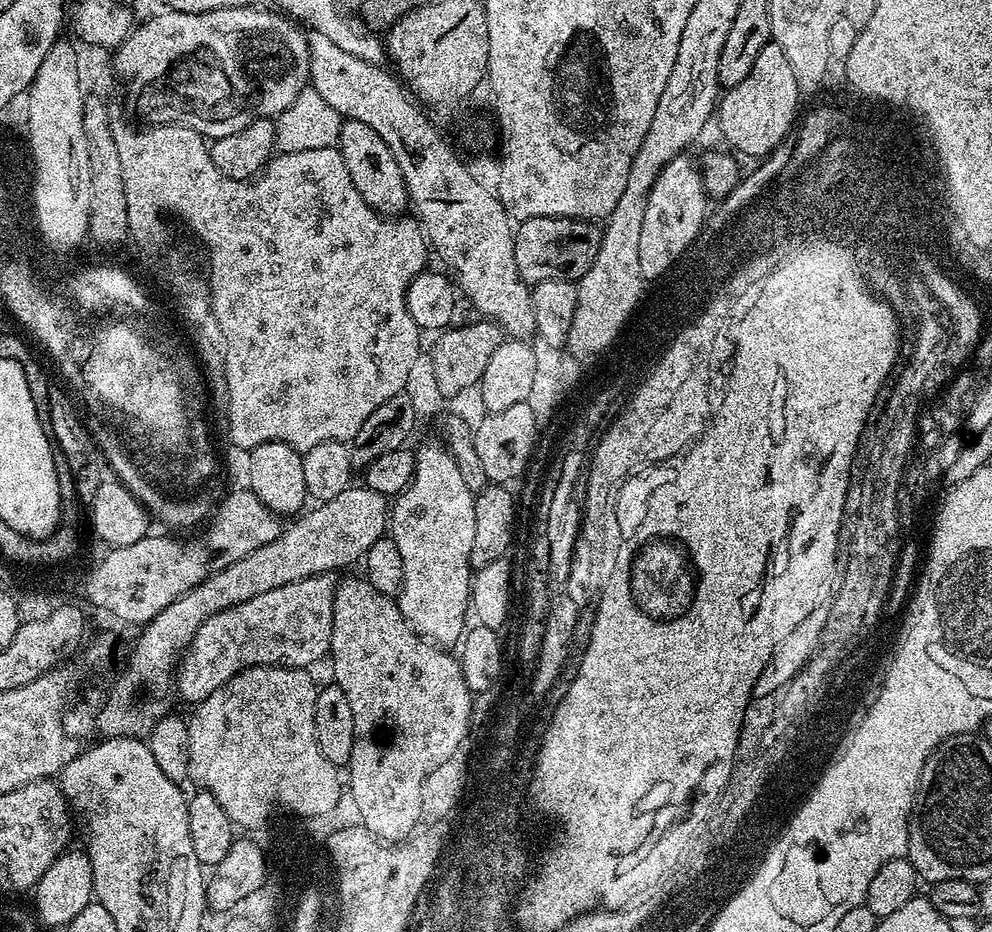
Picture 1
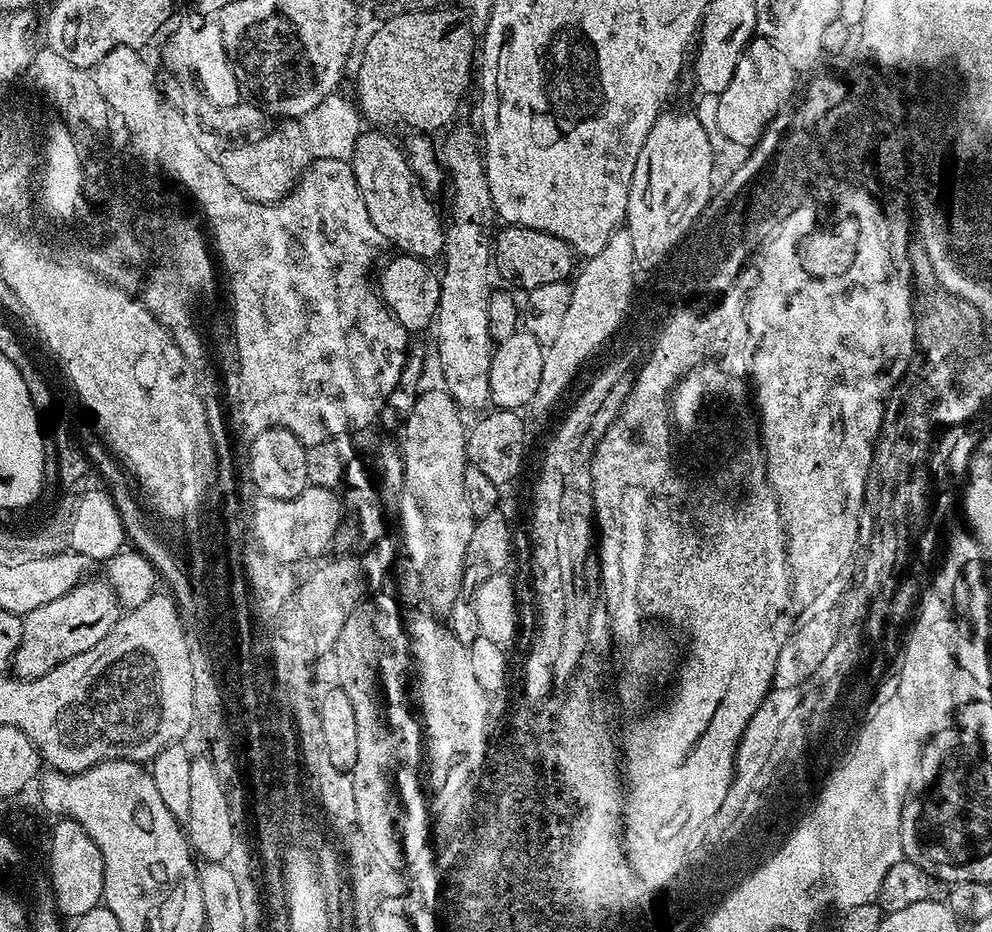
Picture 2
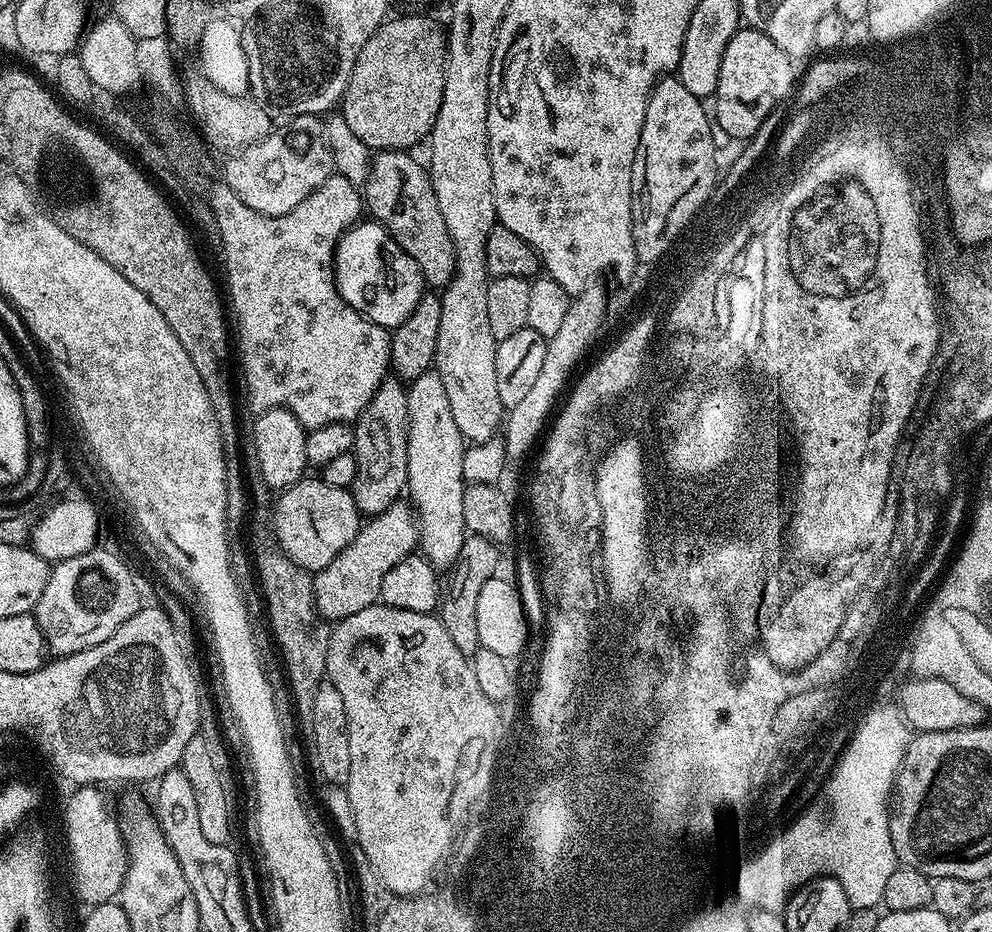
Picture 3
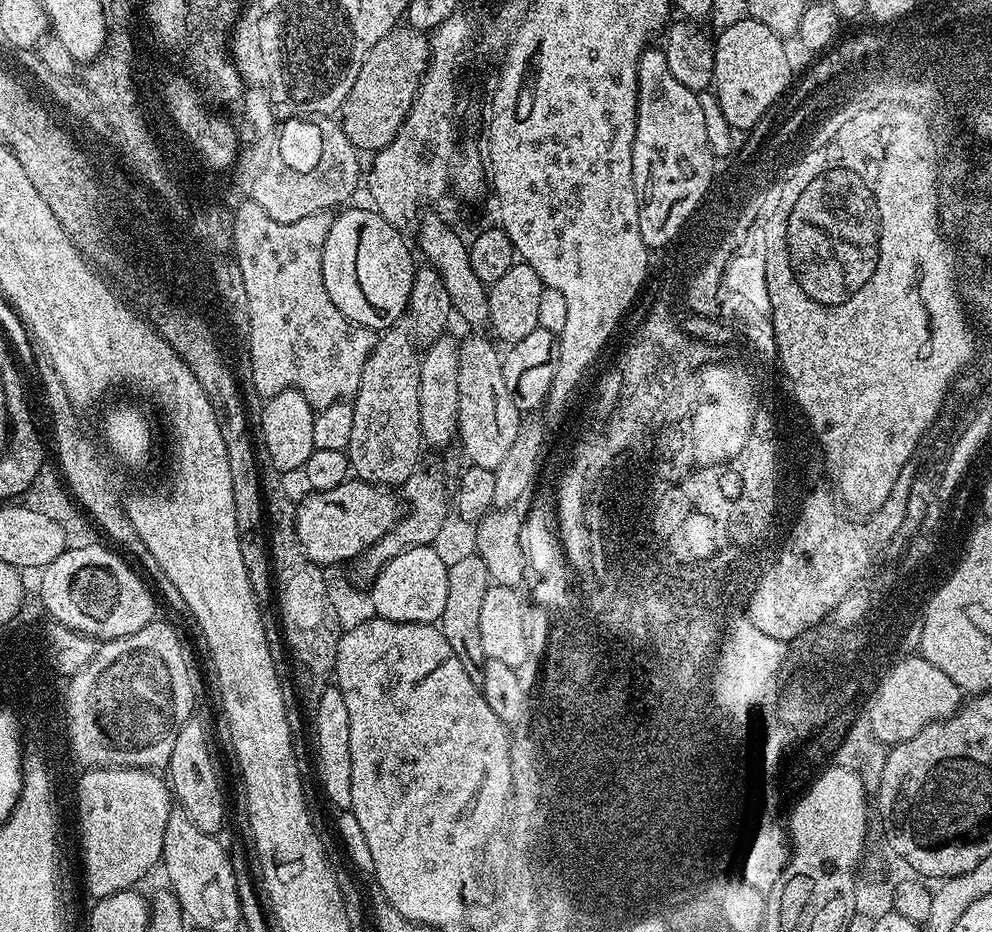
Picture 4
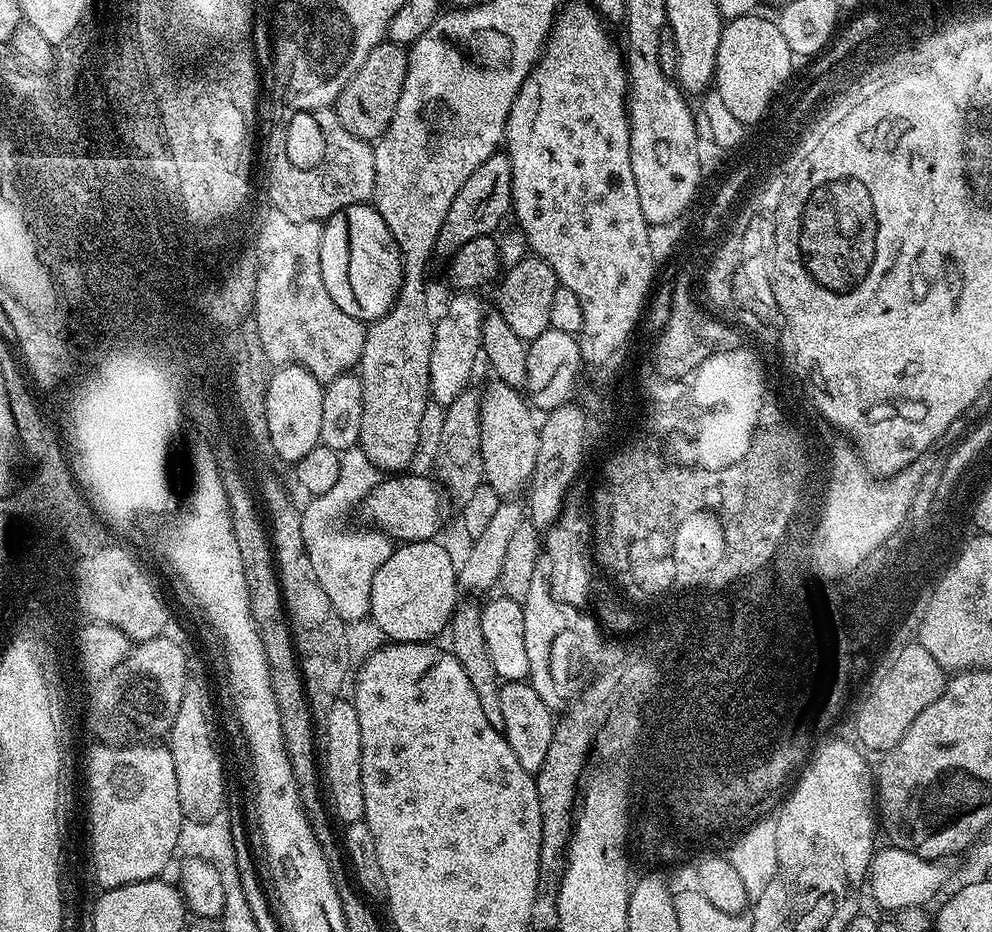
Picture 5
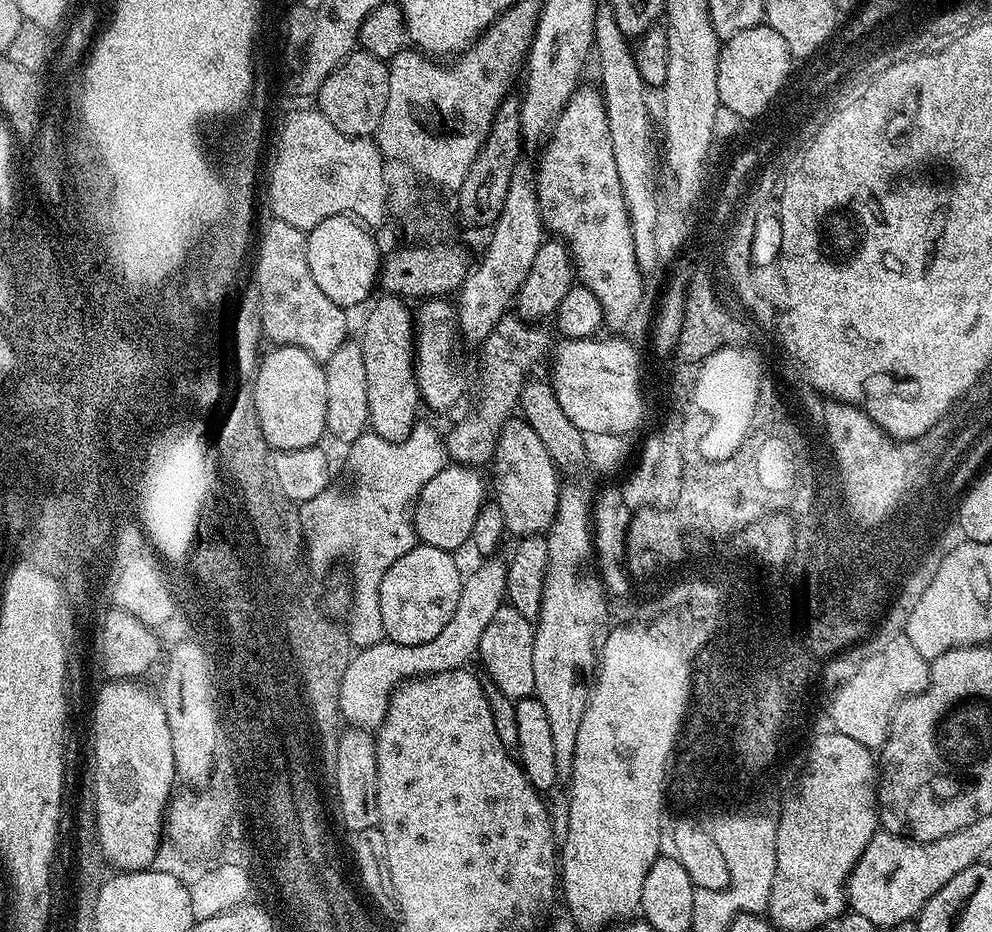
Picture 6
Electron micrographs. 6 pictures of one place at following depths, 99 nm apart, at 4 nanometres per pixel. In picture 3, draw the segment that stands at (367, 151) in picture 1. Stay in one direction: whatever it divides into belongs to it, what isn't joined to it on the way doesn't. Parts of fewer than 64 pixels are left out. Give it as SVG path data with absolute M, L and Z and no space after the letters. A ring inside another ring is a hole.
M380 150L373 155L372 169L367 182L362 185L362 196L366 201L366 212L376 223L381 224L386 231L418 262L427 287L432 290L443 290L452 282L456 275L456 255L454 242L450 238L450 230L446 230L446 222L442 219L442 210L438 210L438 197L434 195L432 179L428 177L428 169L420 164L404 150Z

